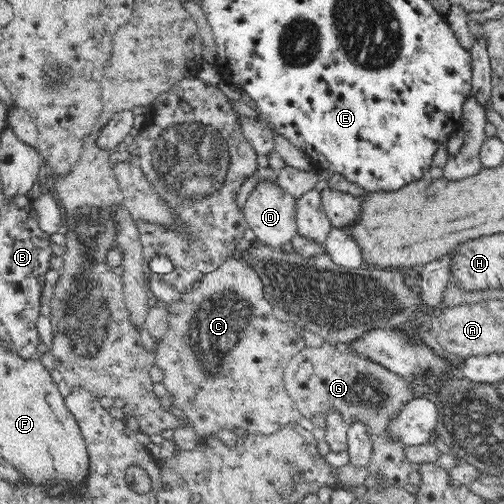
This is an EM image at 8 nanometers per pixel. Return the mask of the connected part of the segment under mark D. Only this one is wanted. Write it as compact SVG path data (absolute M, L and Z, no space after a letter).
M268 181L259 182L252 190L243 206L243 215L247 225L254 231L255 238L272 248L280 248L298 235L295 219L297 200L280 185Z

